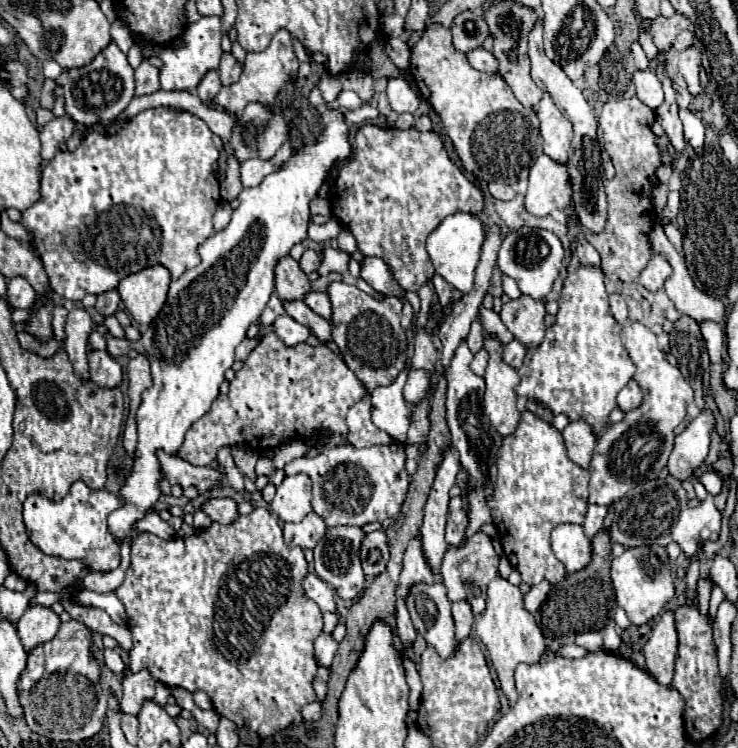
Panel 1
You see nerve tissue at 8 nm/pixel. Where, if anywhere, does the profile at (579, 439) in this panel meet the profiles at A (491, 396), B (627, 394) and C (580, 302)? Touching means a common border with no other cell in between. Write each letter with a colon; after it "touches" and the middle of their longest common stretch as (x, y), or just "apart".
A: apart
B: apart
C: touches (588, 424)

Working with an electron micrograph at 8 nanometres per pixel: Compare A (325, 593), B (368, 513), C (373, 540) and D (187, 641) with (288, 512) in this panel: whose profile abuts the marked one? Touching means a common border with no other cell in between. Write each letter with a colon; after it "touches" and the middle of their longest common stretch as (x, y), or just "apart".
A: apart
B: touches (311, 485)
C: apart
D: touches (274, 515)

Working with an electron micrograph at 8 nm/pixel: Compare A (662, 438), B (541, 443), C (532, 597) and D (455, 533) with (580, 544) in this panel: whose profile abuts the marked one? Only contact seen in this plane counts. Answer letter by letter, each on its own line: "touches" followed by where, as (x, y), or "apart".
A: apart
B: touches (550, 544)
C: apart
D: apart

